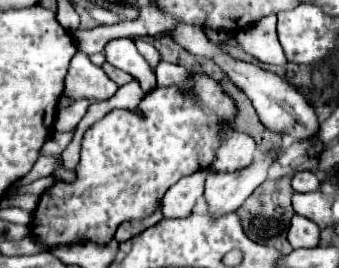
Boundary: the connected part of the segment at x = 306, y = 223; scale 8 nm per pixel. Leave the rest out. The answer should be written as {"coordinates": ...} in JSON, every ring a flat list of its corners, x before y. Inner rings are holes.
{"coordinates":[[294,215,288,231,288,241,294,249,300,247,318,247,320,243,320,227,302,215]]}

